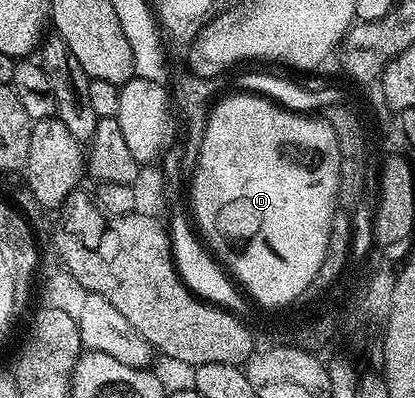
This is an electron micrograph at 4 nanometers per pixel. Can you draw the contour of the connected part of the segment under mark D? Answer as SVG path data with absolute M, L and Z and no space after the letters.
M231 93L218 107L209 111L206 120L206 129L203 132L202 146L199 148L197 165L193 167L194 176L194 214L198 217L196 226L203 234L206 233L205 241L209 249L216 255L218 262L237 281L241 289L254 290L262 301L285 300L305 286L308 275L314 274L316 264L322 258L322 245L324 245L324 232L328 230L330 223L330 198L332 196L332 180L338 177L338 165L344 161L344 155L338 143L339 131L333 130L326 122L314 118L318 116L307 116L305 113L294 113L267 97L253 94L252 96L240 96Z

